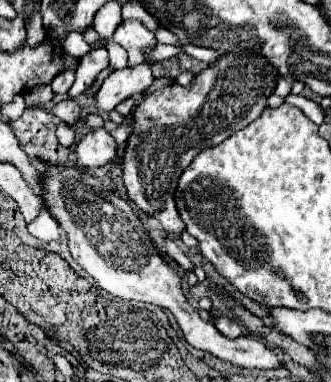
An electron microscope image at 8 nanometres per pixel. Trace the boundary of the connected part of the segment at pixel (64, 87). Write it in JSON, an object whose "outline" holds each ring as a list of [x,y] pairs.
{"outline":[[[70,68],[70,72],[64,70],[62,74],[58,72],[58,74],[54,76],[54,80],[52,80],[52,84],[50,84],[52,90],[54,90],[54,94],[66,94],[66,92],[70,90],[70,86],[72,86],[72,82],[74,82],[74,72],[76,72],[76,70]]]}

